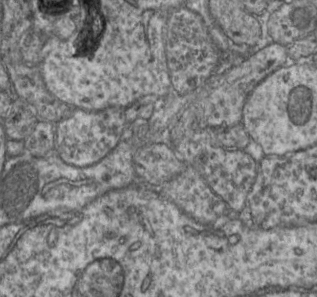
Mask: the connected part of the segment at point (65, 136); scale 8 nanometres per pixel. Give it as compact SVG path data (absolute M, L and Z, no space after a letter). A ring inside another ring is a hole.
M112 106L100 111L77 108L55 124L54 150L67 164L78 167L90 166L103 159L121 139L124 139L124 130L127 126L124 108Z

